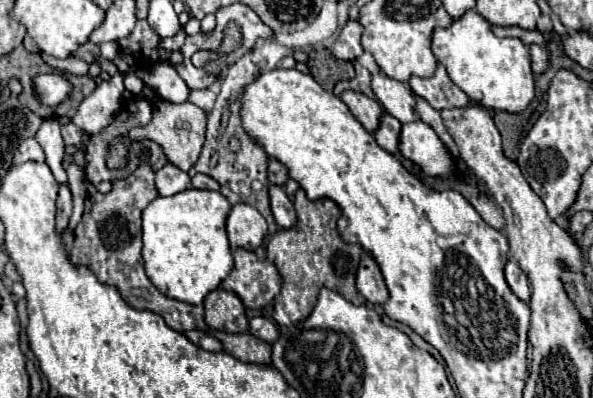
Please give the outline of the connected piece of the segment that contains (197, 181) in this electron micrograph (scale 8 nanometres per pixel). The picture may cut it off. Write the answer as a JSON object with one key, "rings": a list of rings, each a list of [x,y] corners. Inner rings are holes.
{"rings":[[[195,174],[191,178],[191,184],[193,188],[203,188],[203,190],[221,190],[221,186],[207,174]]]}

